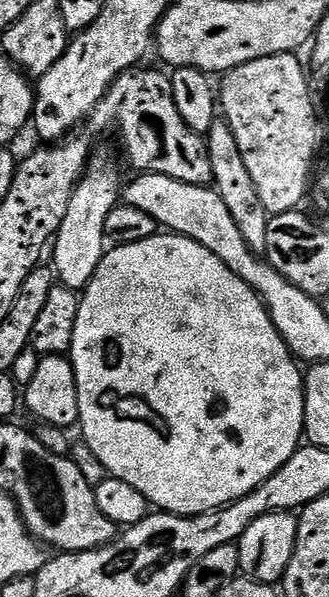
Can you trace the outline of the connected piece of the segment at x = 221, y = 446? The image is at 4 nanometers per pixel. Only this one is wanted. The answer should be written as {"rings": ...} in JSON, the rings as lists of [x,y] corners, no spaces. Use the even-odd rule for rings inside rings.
{"rings":[[[157,233],[151,235],[149,239],[113,246],[111,250],[105,254],[104,260],[100,262],[98,269],[94,273],[94,277],[80,295],[78,321],[74,329],[74,341],[72,342],[70,358],[72,361],[72,368],[74,369],[76,384],[78,385],[78,413],[80,414],[78,431],[84,434],[84,439],[88,442],[88,447],[92,450],[93,457],[108,470],[105,472],[107,472],[111,478],[126,481],[126,485],[134,485],[134,489],[138,489],[138,493],[142,493],[142,497],[146,497],[149,504],[151,504],[153,508],[159,509],[161,512],[170,515],[186,515],[191,517],[194,515],[204,515],[208,511],[219,511],[222,507],[229,507],[230,504],[238,502],[239,499],[246,497],[250,492],[256,491],[258,485],[262,485],[270,477],[274,477],[274,473],[278,473],[278,469],[282,469],[282,465],[286,465],[286,461],[290,461],[290,457],[294,457],[294,453],[300,450],[302,440],[305,438],[304,381],[306,375],[286,341],[280,336],[279,329],[275,327],[274,321],[271,319],[267,307],[265,307],[265,303],[242,277],[235,275],[210,251],[210,249],[204,248],[197,240],[188,239],[184,235]]]}

